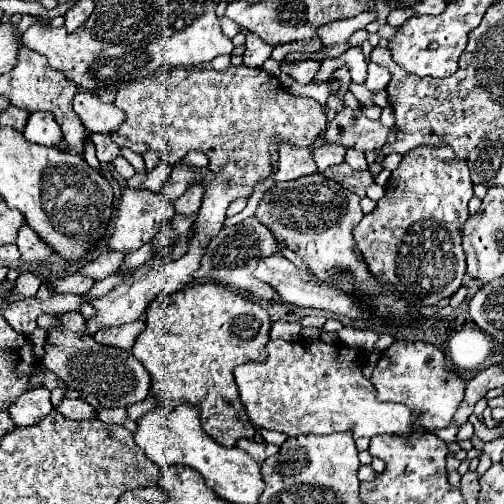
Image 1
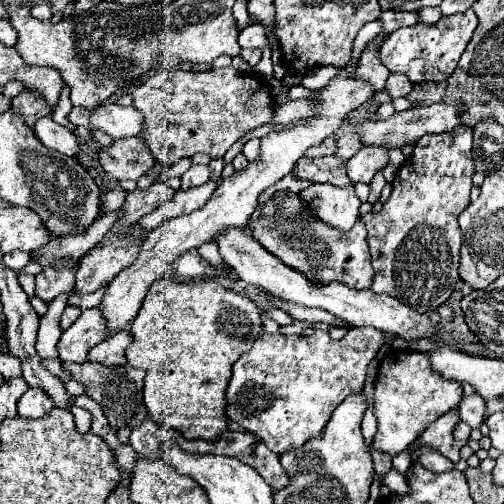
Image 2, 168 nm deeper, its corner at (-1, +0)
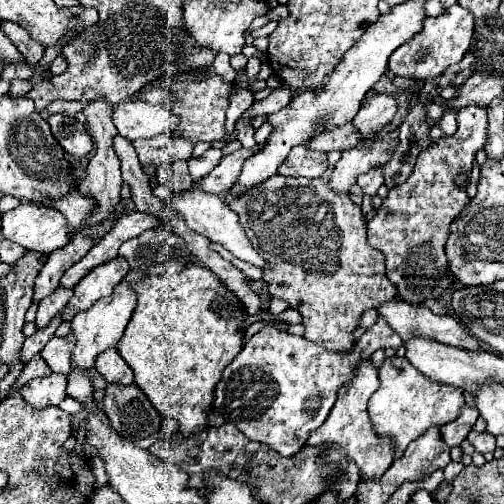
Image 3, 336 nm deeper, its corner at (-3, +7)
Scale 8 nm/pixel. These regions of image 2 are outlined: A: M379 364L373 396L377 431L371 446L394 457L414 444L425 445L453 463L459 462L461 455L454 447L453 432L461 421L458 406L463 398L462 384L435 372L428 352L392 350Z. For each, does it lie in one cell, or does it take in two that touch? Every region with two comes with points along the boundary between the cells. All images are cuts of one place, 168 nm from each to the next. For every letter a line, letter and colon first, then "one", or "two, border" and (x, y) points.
A: two, border (457, 407), (455, 406), (446, 411), (430, 423), (416, 439), (415, 444)

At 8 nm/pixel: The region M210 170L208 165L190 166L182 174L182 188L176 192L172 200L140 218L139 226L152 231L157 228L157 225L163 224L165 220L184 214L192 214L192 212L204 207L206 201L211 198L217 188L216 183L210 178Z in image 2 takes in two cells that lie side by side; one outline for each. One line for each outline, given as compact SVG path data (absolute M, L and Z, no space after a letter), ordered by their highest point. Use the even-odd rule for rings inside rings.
M196 164L190 166L184 174L182 174L181 182L182 188L181 190L190 190L191 188L197 188L202 186L202 184L206 184L211 180L210 178L210 168L208 165Z
M209 180L208 183L202 184L197 188L191 188L190 190L180 189L172 197L172 200L140 218L139 226L152 231L157 228L157 225L163 224L165 220L184 214L192 214L192 212L204 207L204 204L211 198L216 188L216 183L213 180Z

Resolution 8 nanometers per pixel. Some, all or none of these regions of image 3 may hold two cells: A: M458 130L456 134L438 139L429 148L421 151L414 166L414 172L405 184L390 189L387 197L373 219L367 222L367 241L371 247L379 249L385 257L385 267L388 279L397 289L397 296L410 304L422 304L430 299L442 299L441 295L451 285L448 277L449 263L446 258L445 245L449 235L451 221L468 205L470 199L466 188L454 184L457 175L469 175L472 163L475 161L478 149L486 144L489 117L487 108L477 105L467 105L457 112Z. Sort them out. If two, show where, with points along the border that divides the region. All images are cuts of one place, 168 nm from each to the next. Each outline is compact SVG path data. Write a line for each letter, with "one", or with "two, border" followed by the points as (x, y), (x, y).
A: one

